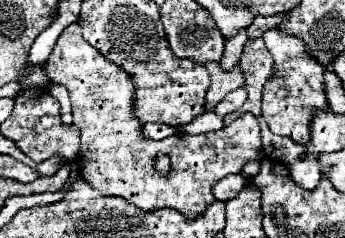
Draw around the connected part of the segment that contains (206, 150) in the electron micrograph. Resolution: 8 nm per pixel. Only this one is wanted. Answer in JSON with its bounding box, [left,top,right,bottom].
[46,22,260,220]

